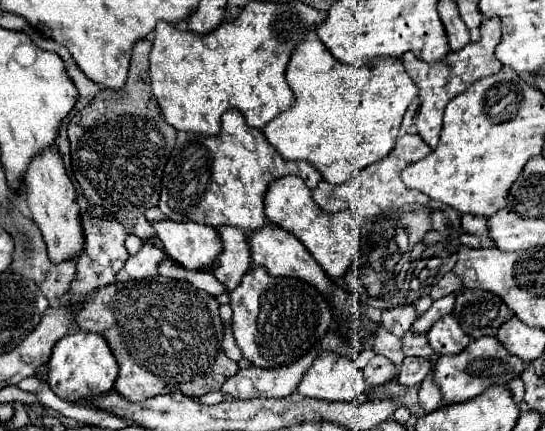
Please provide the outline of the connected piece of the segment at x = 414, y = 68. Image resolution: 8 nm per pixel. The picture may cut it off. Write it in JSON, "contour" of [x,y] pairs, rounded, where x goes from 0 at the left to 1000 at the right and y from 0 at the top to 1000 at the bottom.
{"contour":[[[897,44],[894,53],[883,58],[883,95],[875,100],[861,100],[853,114],[839,118],[839,123],[824,123],[817,137],[798,142],[798,146],[780,146],[772,137],[765,137],[758,123],[743,123],[739,128],[739,151],[747,174],[758,183],[758,193],[769,202],[769,225],[772,225],[772,248],[769,262],[761,271],[761,290],[765,290],[765,309],[776,318],[776,327],[798,346],[798,336],[806,332],[806,309],[809,309],[809,290],[813,290],[813,253],[817,244],[842,216],[850,216],[853,206],[861,206],[872,188],[908,174],[919,165],[919,142],[908,132],[908,109],[919,95],[919,67],[916,67],[916,44]]]}

